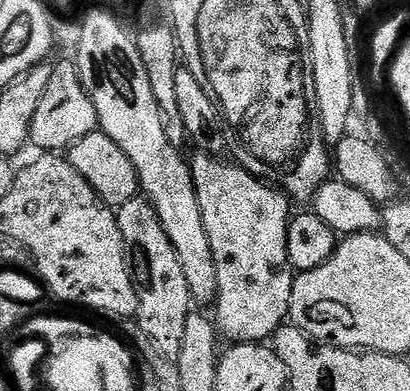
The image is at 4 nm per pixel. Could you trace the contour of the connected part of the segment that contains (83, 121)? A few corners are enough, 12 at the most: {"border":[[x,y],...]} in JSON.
{"border":[[73,59],[54,64],[30,144],[69,150],[98,128]]}

